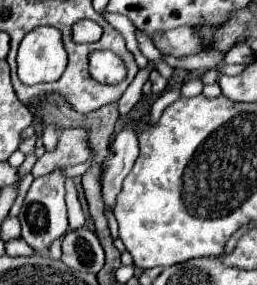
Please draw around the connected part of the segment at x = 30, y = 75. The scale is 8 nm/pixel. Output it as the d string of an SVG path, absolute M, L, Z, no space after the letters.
M52 26L34 28L20 42L18 78L28 86L56 82L66 70L67 63L62 36Z

